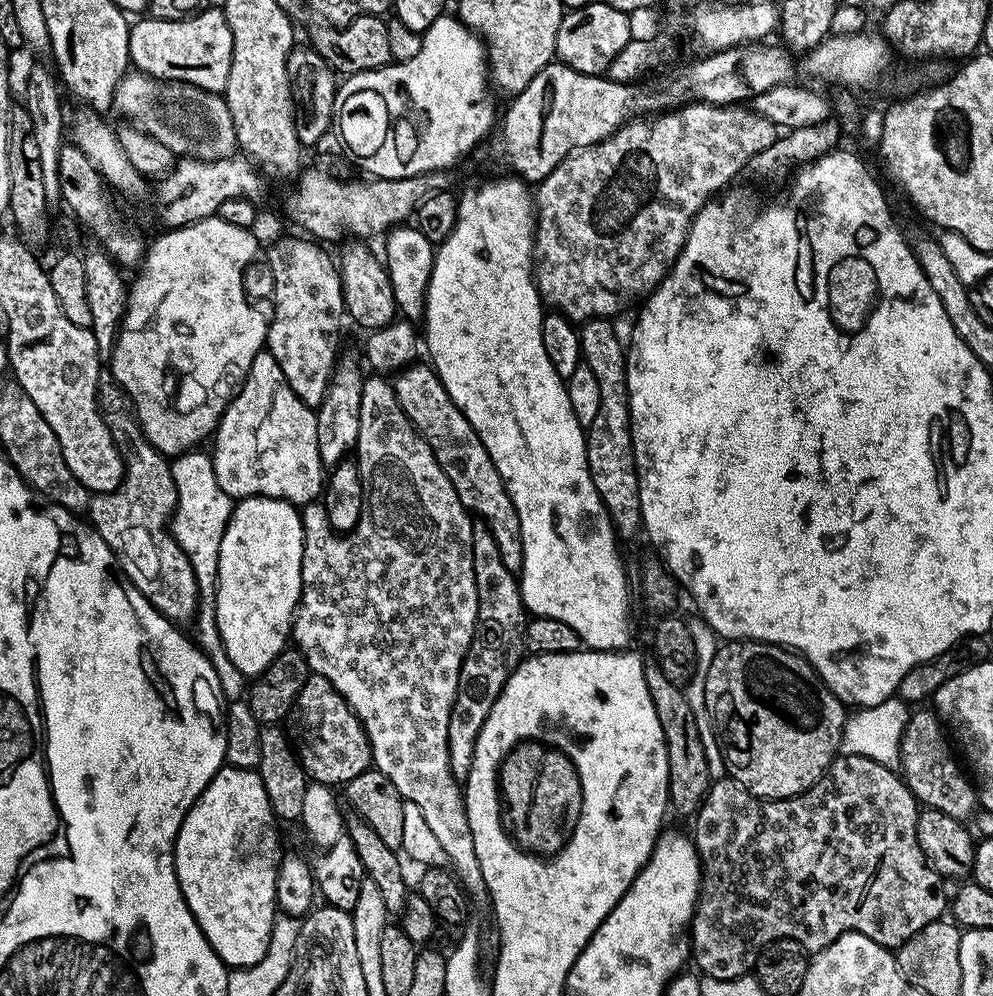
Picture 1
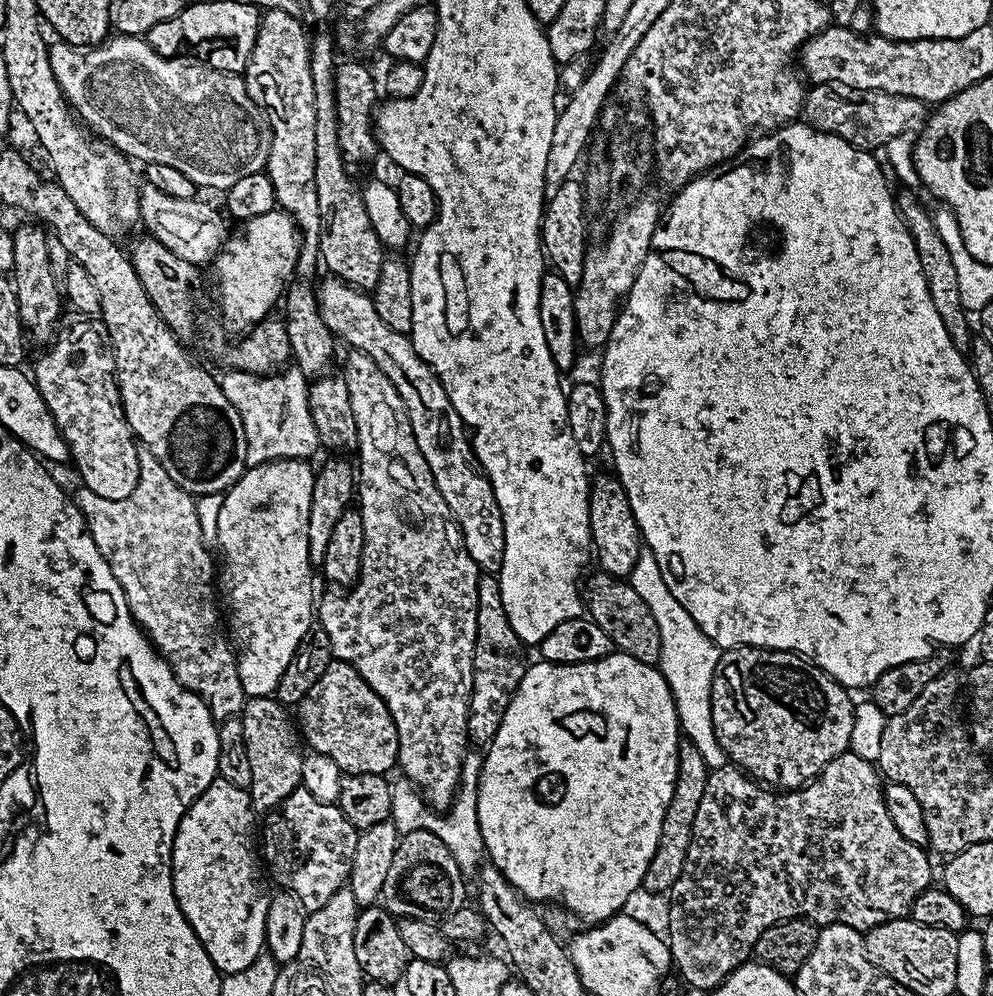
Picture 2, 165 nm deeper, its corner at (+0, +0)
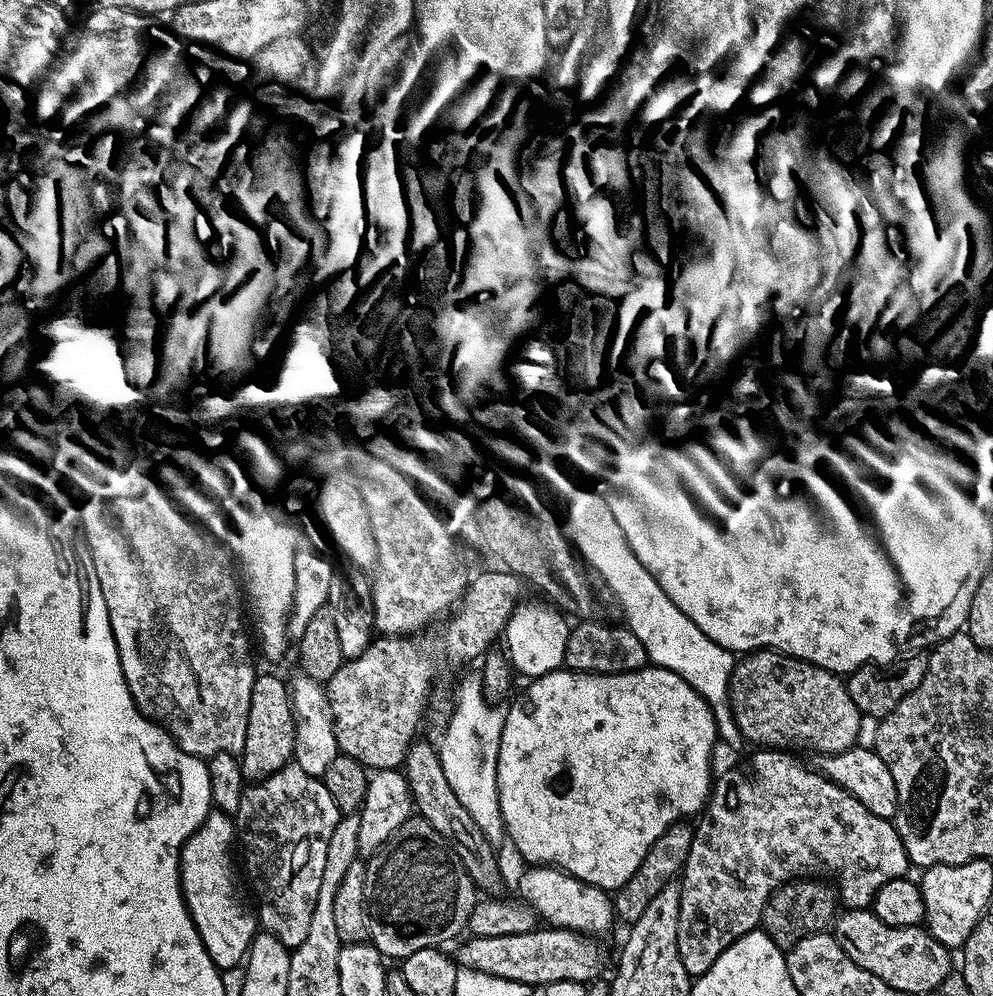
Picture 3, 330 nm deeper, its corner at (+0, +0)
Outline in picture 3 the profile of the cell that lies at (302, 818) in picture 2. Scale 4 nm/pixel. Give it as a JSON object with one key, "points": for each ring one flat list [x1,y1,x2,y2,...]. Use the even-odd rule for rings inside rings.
{"points":[[291,762,264,780,249,783,242,794,242,802,234,814,238,836,238,848,244,851,244,868,249,872,252,892,260,905,254,908,258,924,265,932,278,938,288,949,297,948,306,938,310,918,322,886,322,870,326,866,326,846,334,826,338,826,342,813,334,806,330,790,326,790,323,779,306,774,302,766]]}

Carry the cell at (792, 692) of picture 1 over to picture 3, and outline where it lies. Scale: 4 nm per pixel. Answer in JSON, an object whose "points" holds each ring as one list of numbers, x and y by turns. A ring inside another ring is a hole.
{"points":[[757,650,737,659,728,683,728,702,732,706,738,730,744,735,745,741,753,740,756,746,768,750,809,748,812,754,845,752,848,748,857,747,861,714,850,699,847,683,837,673,799,660,797,656,775,650]]}

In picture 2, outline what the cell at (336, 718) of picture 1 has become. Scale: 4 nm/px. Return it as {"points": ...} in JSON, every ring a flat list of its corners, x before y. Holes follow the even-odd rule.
{"points":[[332,659,330,666,326,666,326,671,322,673,322,678,314,682,313,688,306,693,306,698,298,706,300,718,298,716,298,732,303,743,312,752,322,754,330,758,344,774,378,774,379,776,391,773,391,768,395,769,398,764,398,730,394,726,394,718,390,718,390,710,378,694,346,662]]}

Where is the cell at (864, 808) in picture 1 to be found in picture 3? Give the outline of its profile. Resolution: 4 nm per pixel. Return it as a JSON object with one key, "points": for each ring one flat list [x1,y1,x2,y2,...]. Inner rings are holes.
{"points":[[756,750,756,753,752,756,752,765,749,766,748,772,724,772,721,776,719,773,711,785,708,803,704,805,698,819,695,821,688,857,684,863,682,875,678,880,680,886,680,913,678,914,676,945,678,946,678,954,682,958,682,966,686,966,689,976,693,978,706,974,706,970,710,970,710,966,714,966,714,962,718,962,718,954,722,954,722,950,726,950,726,946,730,946,748,932,757,931,760,924,760,915,770,898,770,894,775,888,780,888,781,885,788,883,790,880,808,878,813,874,824,874,820,872,829,872,833,876,831,879,834,881,834,891,839,903,845,909,868,908,873,897,876,896,878,890,886,882,899,880,907,873,904,871,909,871,910,865,904,843,898,834,895,823,891,819,870,814,870,810,866,810,866,806,862,806,862,802,858,802,858,798,854,798,854,794,842,790,842,786,838,786,833,780,827,780,826,777,821,776,819,772,813,770,809,765,808,769,806,765,799,764,792,756,795,755,784,750]]}

